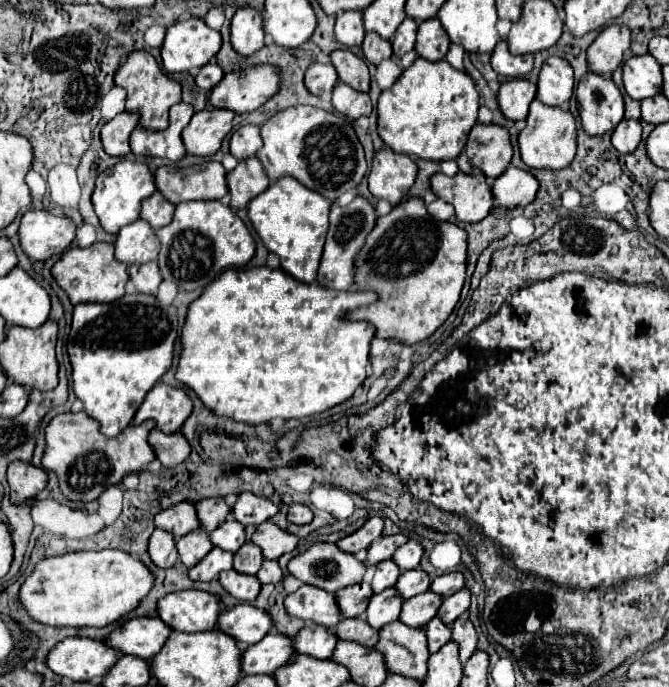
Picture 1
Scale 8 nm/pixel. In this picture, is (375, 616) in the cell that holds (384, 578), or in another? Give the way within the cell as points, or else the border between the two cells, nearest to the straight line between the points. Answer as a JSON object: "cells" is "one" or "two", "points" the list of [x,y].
{"cells":"two","points":[[373,594],[379,594],[380,592],[387,590],[388,588],[395,587]]}

